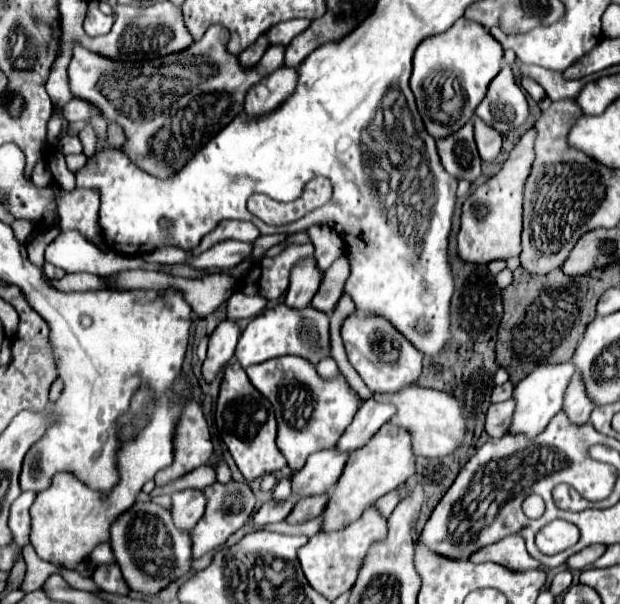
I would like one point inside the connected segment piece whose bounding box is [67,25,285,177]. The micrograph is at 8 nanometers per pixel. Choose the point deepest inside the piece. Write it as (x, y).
(169, 107)

